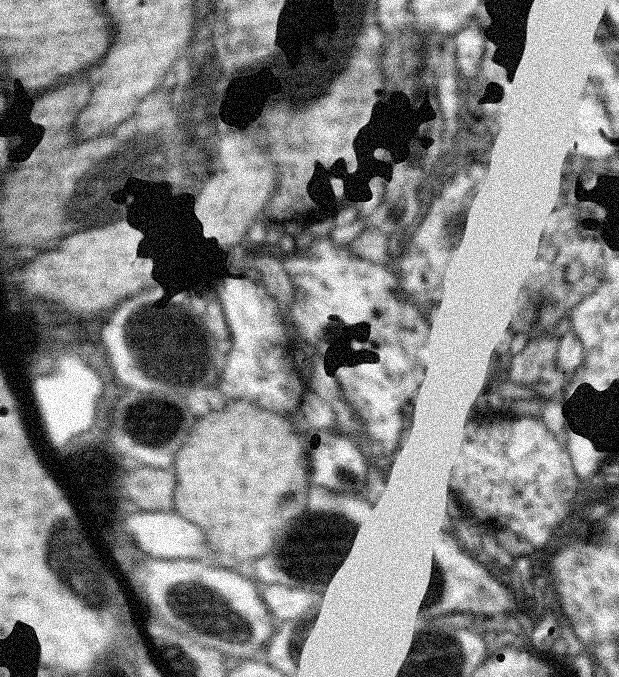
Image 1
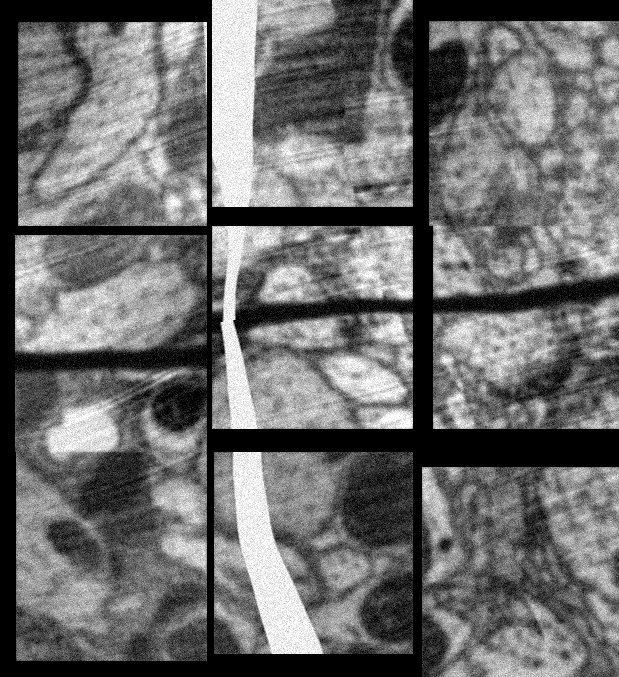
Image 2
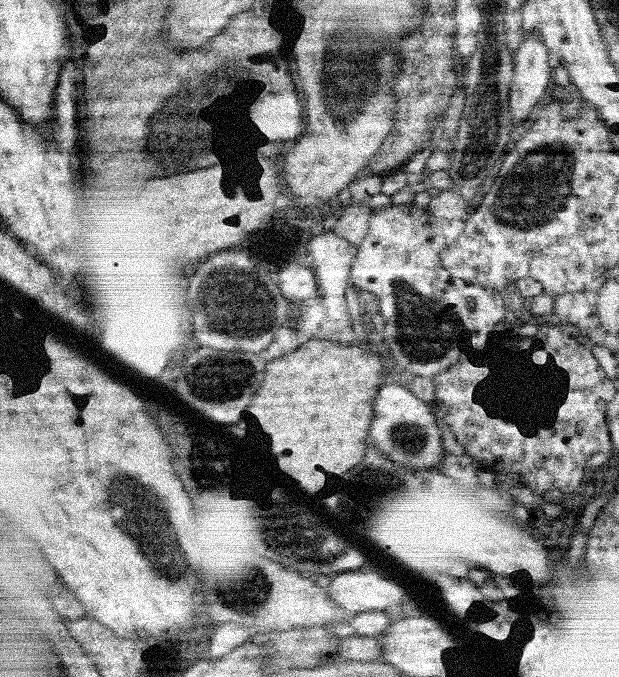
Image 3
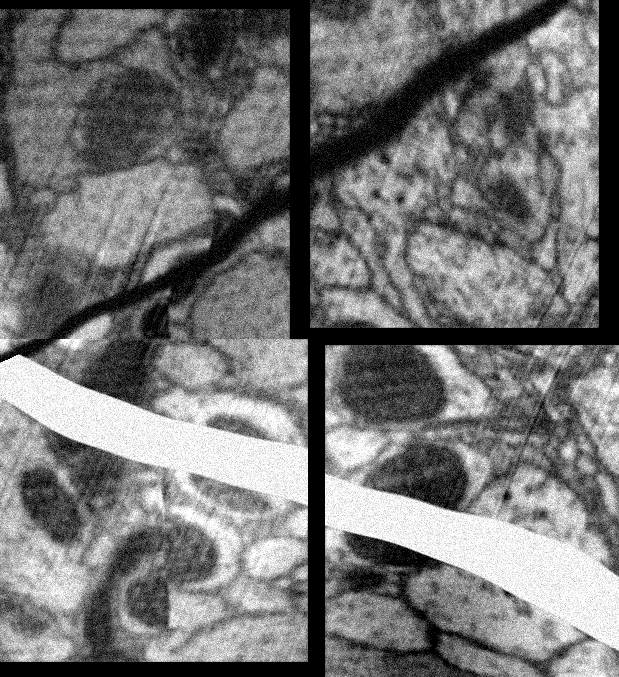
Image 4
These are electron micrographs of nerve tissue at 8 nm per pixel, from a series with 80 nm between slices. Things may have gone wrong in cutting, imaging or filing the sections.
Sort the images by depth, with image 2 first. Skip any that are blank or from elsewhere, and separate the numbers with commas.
2, 4, 1, 3

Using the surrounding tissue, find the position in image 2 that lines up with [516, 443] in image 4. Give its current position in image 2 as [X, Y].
[504, 601]

